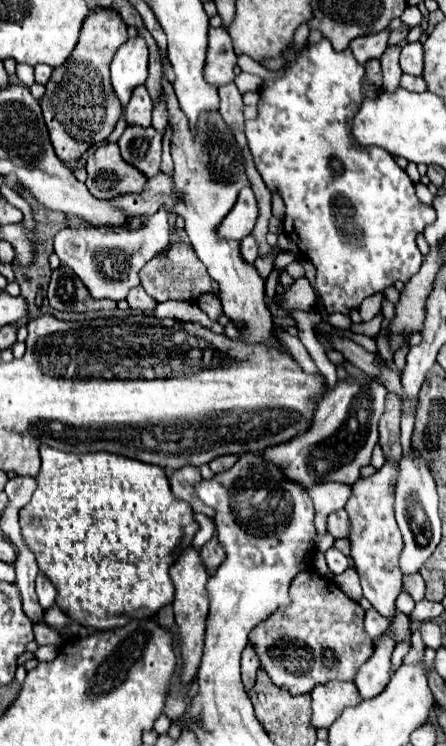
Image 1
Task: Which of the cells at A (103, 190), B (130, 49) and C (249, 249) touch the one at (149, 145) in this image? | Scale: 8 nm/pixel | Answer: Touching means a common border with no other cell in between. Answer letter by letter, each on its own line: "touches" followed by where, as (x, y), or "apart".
A: touches (130, 163)
B: apart
C: apart

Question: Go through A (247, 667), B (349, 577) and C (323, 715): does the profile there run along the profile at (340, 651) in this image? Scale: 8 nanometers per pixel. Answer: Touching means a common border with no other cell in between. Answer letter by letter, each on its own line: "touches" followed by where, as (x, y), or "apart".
A: touches (256, 653)
B: touches (343, 591)
C: touches (331, 679)

